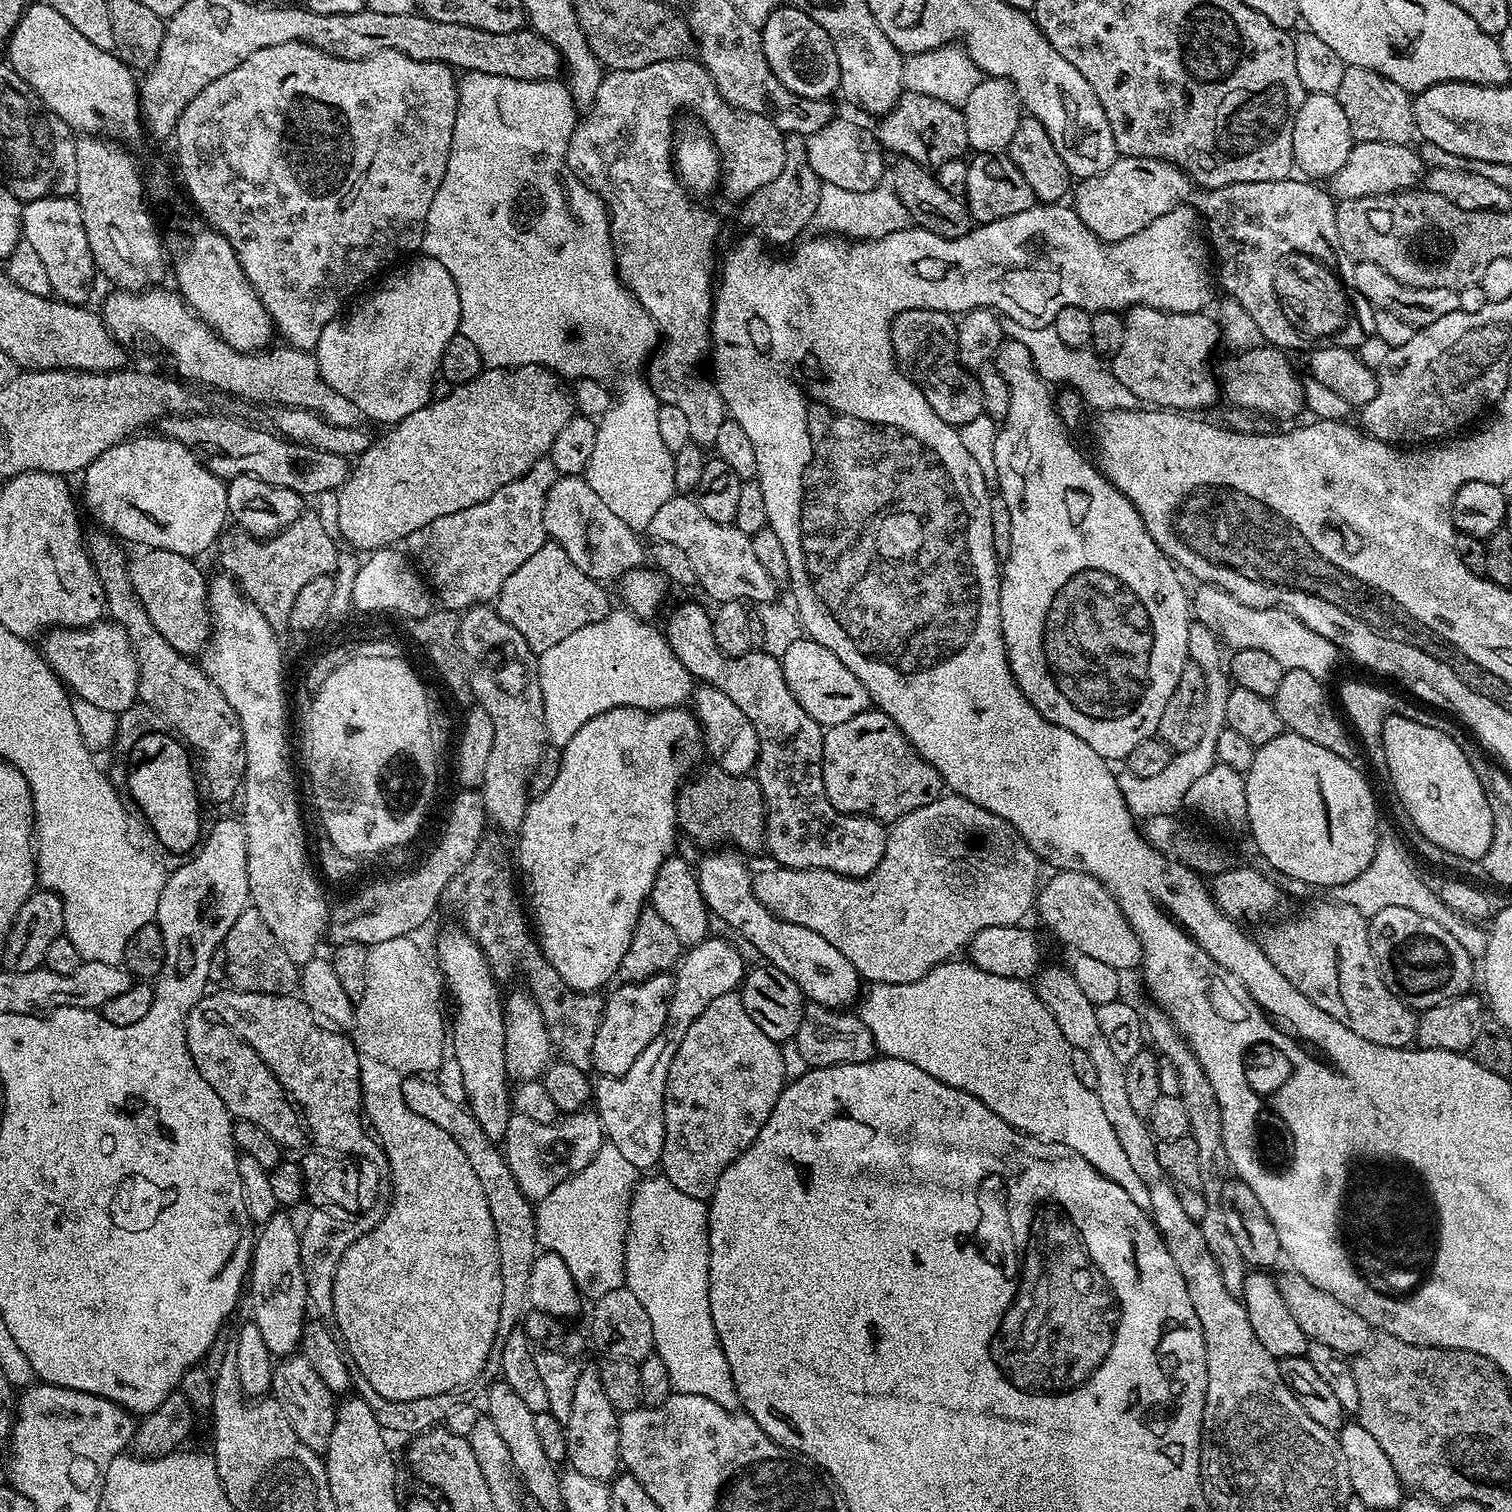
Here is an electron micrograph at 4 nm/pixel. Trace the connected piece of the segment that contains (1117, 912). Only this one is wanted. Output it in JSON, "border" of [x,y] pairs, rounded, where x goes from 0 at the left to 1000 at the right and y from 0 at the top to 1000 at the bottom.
{"border":[[[700,575],[695,577],[696,579],[687,585],[684,599],[685,605],[688,605],[688,608],[704,624],[710,627],[710,630],[721,634],[727,634],[739,642],[749,640],[755,637],[757,629],[754,625],[753,618],[745,610],[739,597],[729,586],[721,578],[715,577],[702,577]]]}

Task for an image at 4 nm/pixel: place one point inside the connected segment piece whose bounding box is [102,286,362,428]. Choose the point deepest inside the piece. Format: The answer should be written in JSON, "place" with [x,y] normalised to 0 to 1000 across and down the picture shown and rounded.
{"place":[190,249]}

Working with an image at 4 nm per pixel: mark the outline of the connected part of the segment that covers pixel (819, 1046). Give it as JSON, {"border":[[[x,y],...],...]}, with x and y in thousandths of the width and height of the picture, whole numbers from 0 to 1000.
{"border":[[[535,663],[532,667],[530,676],[525,686],[525,692],[534,706],[567,704],[580,700],[581,698],[578,684],[571,678],[568,671],[561,668],[544,667],[538,663]]]}

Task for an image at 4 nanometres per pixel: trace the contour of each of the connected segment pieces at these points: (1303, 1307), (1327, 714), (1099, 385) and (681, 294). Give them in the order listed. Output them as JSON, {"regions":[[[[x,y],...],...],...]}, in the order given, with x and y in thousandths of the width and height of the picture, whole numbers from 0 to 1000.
{"regions":[[[[856,840],[851,841],[846,842],[845,844],[848,858],[851,858],[851,864],[853,864],[853,869],[856,869],[858,877],[861,877],[861,880],[865,883],[866,886],[880,890],[892,898],[903,894],[907,890],[909,879],[907,876],[903,874],[903,872],[896,869],[896,866],[893,866],[893,864],[890,864],[888,861],[885,861],[885,858],[882,858],[882,856],[877,856],[877,853],[872,853],[872,851],[869,851],[869,848],[864,848],[864,845],[861,845],[861,843],[858,843]]],[[[851,442],[843,461],[845,475],[848,475],[850,482],[856,486],[866,488],[866,491],[872,491],[872,493],[877,493],[877,496],[896,503],[897,490],[892,479],[888,476],[882,461],[881,463],[878,461],[876,454],[877,454],[876,450],[869,448],[869,446],[864,446],[864,443]]],[[[667,211],[663,212],[663,216],[667,223],[676,226],[676,229],[679,229],[679,231],[681,231],[683,241],[685,243],[685,246],[688,249],[696,255],[704,254],[701,255],[706,255],[708,259],[712,260],[718,268],[721,267],[724,270],[728,270],[727,271],[752,269],[751,262],[747,261],[747,258],[745,258],[745,255],[742,255],[742,253],[739,253],[735,243],[724,233],[720,230],[705,229],[700,225],[700,221],[697,221],[695,216],[677,217],[673,216],[673,213]]],[[[450,38],[449,40],[441,40],[440,41],[433,41],[433,44],[425,44],[425,46],[403,47],[396,58],[396,62],[393,65],[392,71],[388,72],[388,73],[382,79],[381,85],[377,91],[377,97],[374,99],[374,107],[377,110],[378,114],[380,115],[390,126],[396,128],[397,132],[399,133],[399,137],[402,139],[402,149],[403,149],[403,155],[405,155],[405,164],[407,167],[407,180],[410,183],[411,187],[413,187],[413,190],[415,190],[421,199],[425,202],[427,205],[427,208],[430,208],[430,210],[437,218],[438,224],[436,226],[433,235],[429,237],[427,241],[427,251],[429,257],[431,257],[431,260],[434,261],[434,264],[436,265],[437,267],[448,269],[448,271],[451,271],[452,275],[455,277],[456,290],[458,294],[471,295],[473,294],[474,290],[475,290],[475,284],[478,282],[478,279],[480,277],[479,264],[476,259],[474,257],[474,253],[470,248],[469,243],[470,231],[471,229],[472,178],[475,175],[475,167],[474,169],[474,155],[476,153],[476,148],[474,146],[472,141],[468,140],[466,138],[462,138],[462,136],[458,133],[460,132],[456,129],[452,122],[450,122],[450,117],[447,115],[447,112],[446,110],[446,89],[444,90],[444,81],[446,81],[447,76],[448,76],[452,71],[458,71],[458,75],[463,77],[464,81],[466,81],[466,85],[465,85],[465,87],[468,88],[471,95],[474,96],[474,99],[476,101],[478,106],[478,124],[479,122],[479,127],[480,129],[494,131],[499,126],[504,126],[504,123],[507,123],[507,120],[512,120],[512,118],[515,118],[515,115],[517,115],[517,110],[520,110],[520,97],[519,96],[519,88],[516,87],[515,83],[512,83],[512,81],[509,81],[509,78],[504,78],[504,75],[499,75],[498,74],[494,74],[490,71],[483,70],[483,67],[480,67],[478,65],[478,62],[475,62],[475,57],[472,57],[472,52],[470,52],[470,49],[466,46],[462,39],[460,38]]]]}

